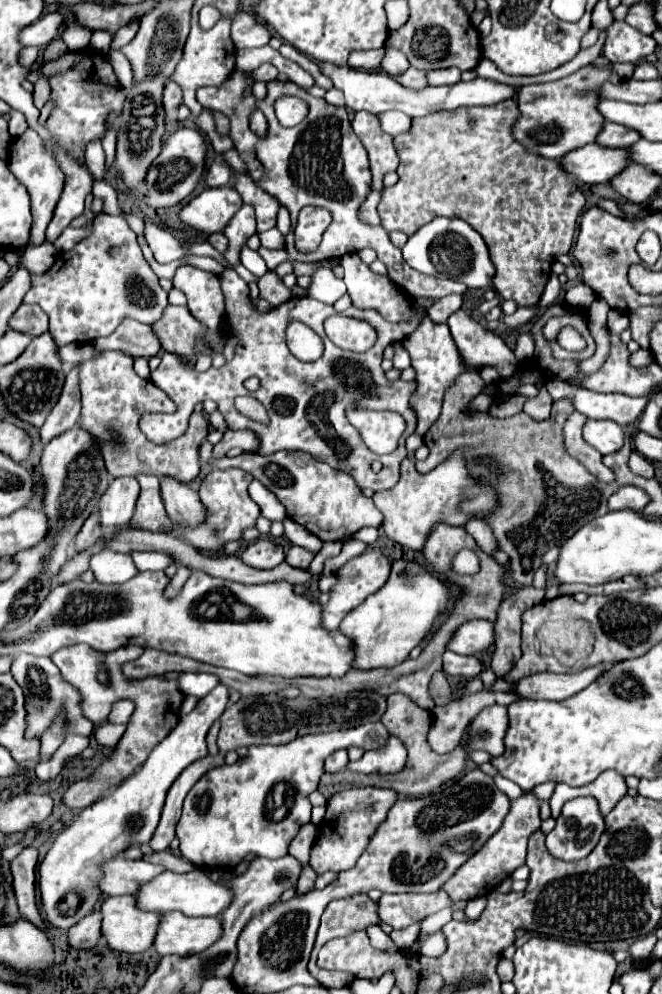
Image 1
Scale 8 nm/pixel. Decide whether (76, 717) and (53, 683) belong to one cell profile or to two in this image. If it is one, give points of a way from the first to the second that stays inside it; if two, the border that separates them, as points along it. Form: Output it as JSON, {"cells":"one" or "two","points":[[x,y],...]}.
{"cells":"one","points":[[68,700]]}

